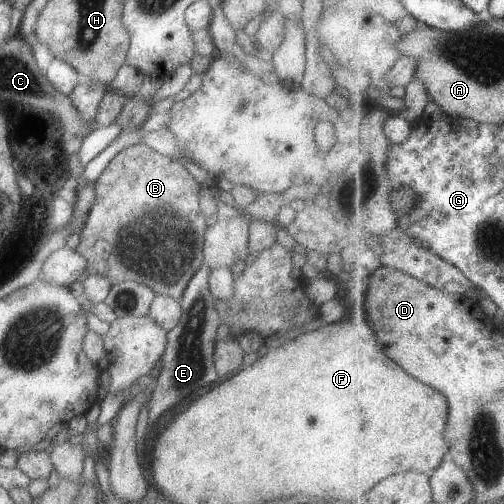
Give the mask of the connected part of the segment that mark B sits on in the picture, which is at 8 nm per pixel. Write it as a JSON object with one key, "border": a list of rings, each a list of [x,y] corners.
{"border":[[[137,143],[133,146],[127,146],[120,150],[109,160],[109,164],[101,170],[101,174],[97,176],[95,180],[95,204],[89,209],[85,224],[78,233],[79,243],[74,249],[77,254],[81,254],[85,258],[85,274],[95,274],[105,276],[109,280],[110,285],[116,285],[117,283],[132,280],[145,286],[148,286],[155,295],[170,296],[173,300],[178,301],[189,282],[189,278],[199,270],[201,263],[204,261],[202,253],[202,244],[204,241],[204,232],[206,231],[208,220],[201,216],[201,210],[199,210],[199,186],[197,182],[193,180],[193,176],[177,162],[177,160],[171,160],[168,156],[145,146],[145,144]]]}

